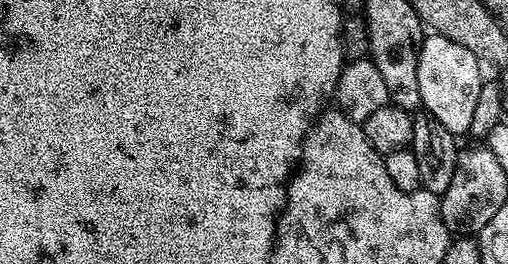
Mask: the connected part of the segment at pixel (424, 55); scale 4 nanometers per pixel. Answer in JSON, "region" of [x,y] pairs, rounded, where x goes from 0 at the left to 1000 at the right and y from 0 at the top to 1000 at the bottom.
{"region":[[[844,121],[829,148],[825,197],[825,364],[835,428],[856,439],[880,500],[894,515],[923,508],[927,439],[935,424],[935,379],[943,379],[943,333],[951,307],[949,239],[907,167],[872,133]]]}

